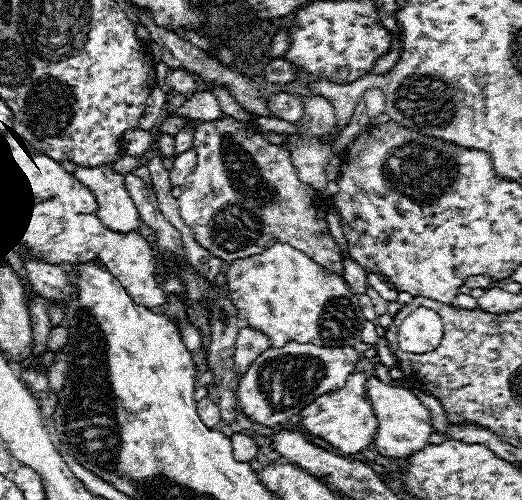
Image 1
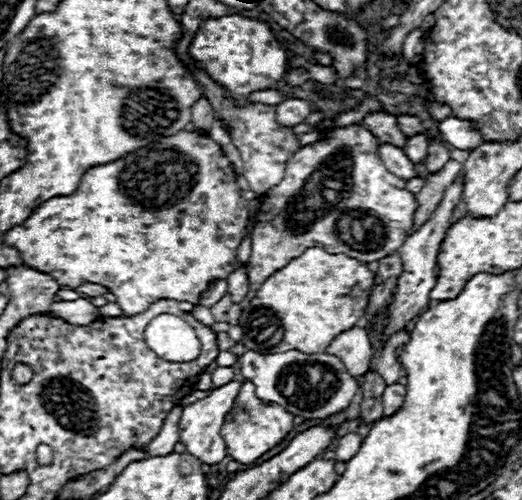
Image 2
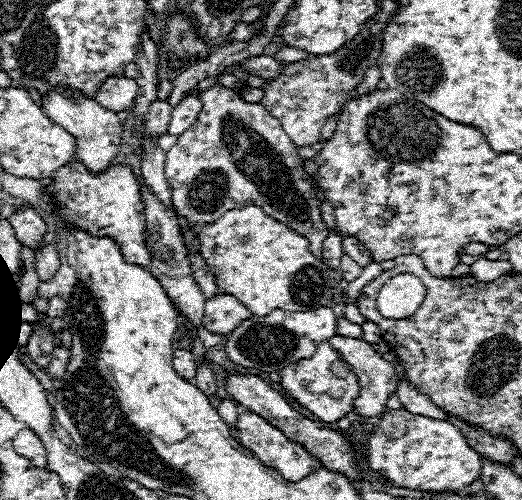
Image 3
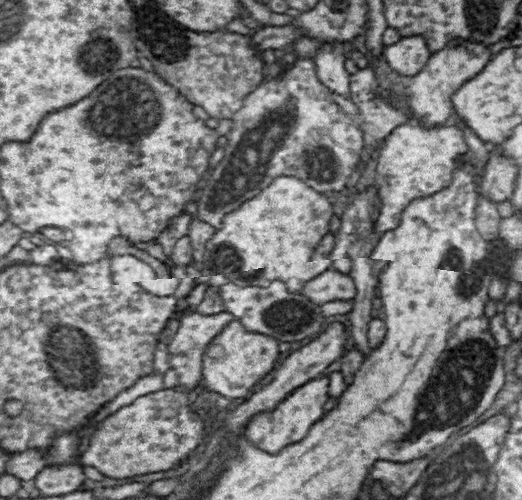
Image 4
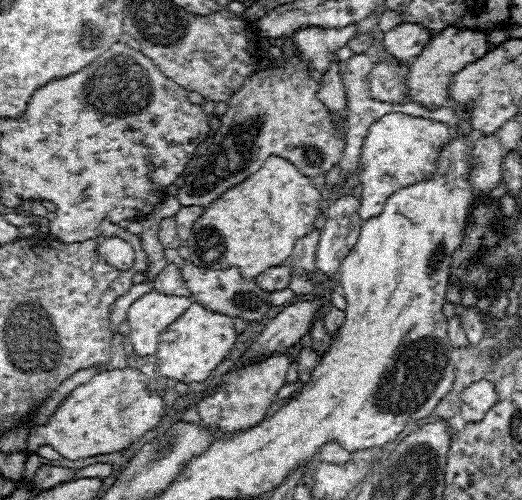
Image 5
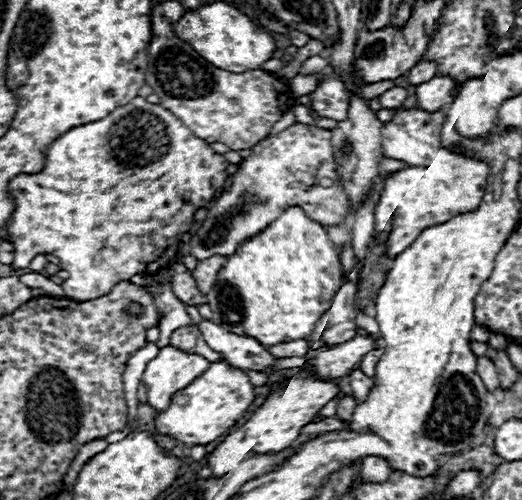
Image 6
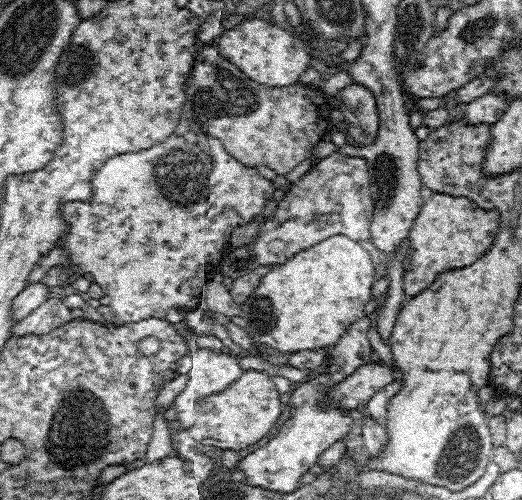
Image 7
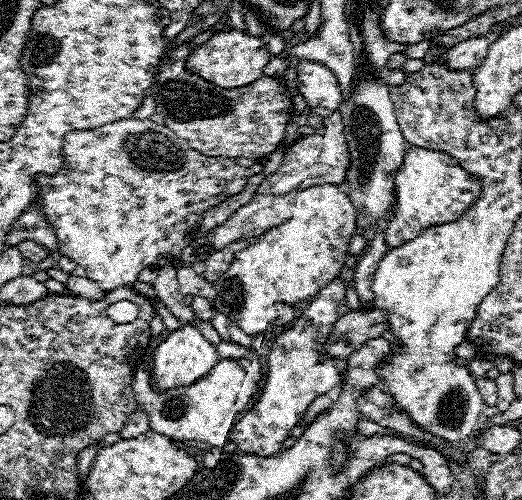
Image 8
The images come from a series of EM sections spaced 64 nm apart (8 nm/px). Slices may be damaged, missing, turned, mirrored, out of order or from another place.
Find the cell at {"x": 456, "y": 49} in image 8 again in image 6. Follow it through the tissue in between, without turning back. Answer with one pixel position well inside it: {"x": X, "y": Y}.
{"x": 430, "y": 97}

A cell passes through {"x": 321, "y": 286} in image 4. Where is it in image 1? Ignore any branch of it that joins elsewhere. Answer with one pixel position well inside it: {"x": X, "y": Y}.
{"x": 249, "y": 344}

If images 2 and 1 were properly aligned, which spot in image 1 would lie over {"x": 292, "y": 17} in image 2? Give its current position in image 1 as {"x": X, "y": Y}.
{"x": 271, "y": 10}

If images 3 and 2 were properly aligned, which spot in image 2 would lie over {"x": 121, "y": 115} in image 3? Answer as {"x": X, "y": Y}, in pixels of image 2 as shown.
{"x": 463, "y": 155}

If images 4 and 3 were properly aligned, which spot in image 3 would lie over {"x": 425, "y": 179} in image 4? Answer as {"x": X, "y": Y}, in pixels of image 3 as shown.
{"x": 101, "y": 215}

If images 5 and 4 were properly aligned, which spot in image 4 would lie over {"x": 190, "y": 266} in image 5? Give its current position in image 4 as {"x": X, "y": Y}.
{"x": 230, "y": 284}

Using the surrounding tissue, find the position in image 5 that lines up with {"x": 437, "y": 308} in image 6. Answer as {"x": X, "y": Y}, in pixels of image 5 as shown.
{"x": 407, "y": 275}

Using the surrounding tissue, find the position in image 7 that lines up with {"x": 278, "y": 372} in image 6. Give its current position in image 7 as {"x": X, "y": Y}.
{"x": 304, "y": 383}

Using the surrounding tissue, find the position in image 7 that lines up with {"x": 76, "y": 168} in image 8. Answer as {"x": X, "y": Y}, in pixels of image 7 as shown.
{"x": 112, "y": 201}

